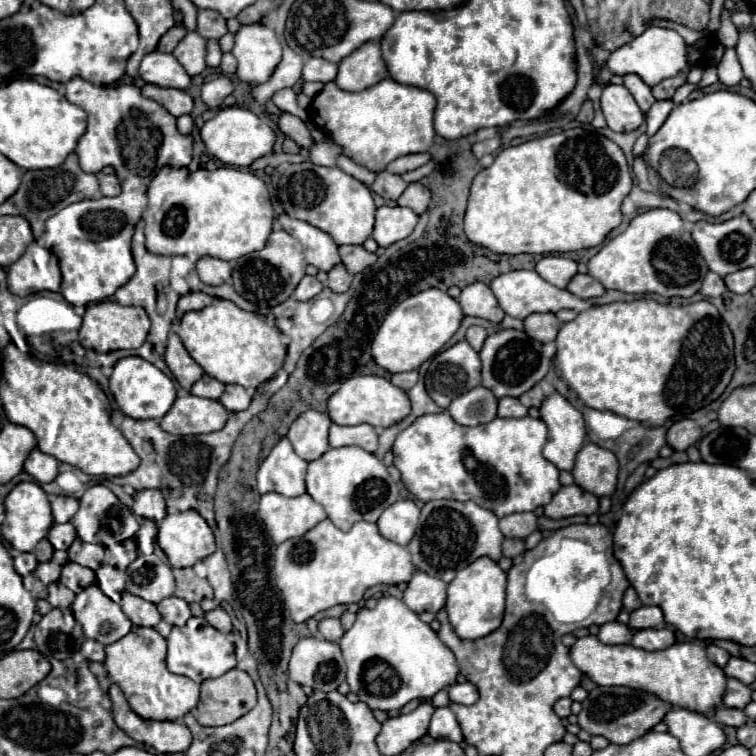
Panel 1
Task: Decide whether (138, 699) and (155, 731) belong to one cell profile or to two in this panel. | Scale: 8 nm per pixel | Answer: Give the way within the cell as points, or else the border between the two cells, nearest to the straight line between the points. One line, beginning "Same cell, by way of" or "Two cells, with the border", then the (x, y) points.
Two cells, with the border (111, 683), (117, 684), (122, 689), (128, 704), (138, 716), (146, 720), (182, 722)

